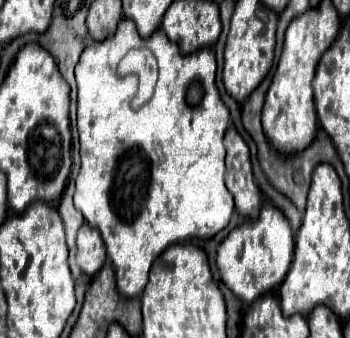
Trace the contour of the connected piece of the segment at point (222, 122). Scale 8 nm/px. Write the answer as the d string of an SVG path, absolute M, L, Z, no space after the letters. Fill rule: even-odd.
M121 19L119 25L117 25L117 31L107 37L105 41L89 41L89 45L83 49L77 65L75 65L75 77L77 77L77 125L79 125L79 139L81 139L81 169L79 169L79 175L77 175L77 185L75 185L75 195L73 195L73 201L75 201L75 209L85 217L85 221L97 229L105 241L105 247L107 247L107 257L113 265L113 271L115 271L115 277L117 277L117 289L121 295L125 297L137 297L145 285L147 285L147 275L149 275L149 267L153 263L153 259L169 245L173 243L179 243L179 241L185 241L189 237L199 237L199 239L209 239L213 237L215 233L219 233L223 227L229 225L231 221L231 215L235 213L235 203L233 203L233 195L229 193L227 185L225 185L225 147L223 147L223 135L225 135L225 129L229 125L229 109L223 105L221 97L219 97L219 91L215 87L215 71L217 71L217 65L215 65L215 53L211 47L207 49L199 49L197 53L189 53L189 55L183 55L181 49L177 49L177 45L173 45L173 41L169 41L169 37L165 37L165 31L163 29L157 29L157 33L153 33L153 37L149 39L141 39L133 21L129 19ZM133 47L147 47L151 49L151 53L157 57L157 63L159 63L159 73L161 73L161 87L155 87L155 93L151 97L151 101L139 109L133 109L129 105L129 101L125 99L115 99L115 85L119 85L121 77L117 75L117 65L119 61L125 57L125 53ZM193 83L199 83L203 87L203 97L197 105L189 105L187 103L187 89L189 85Z

